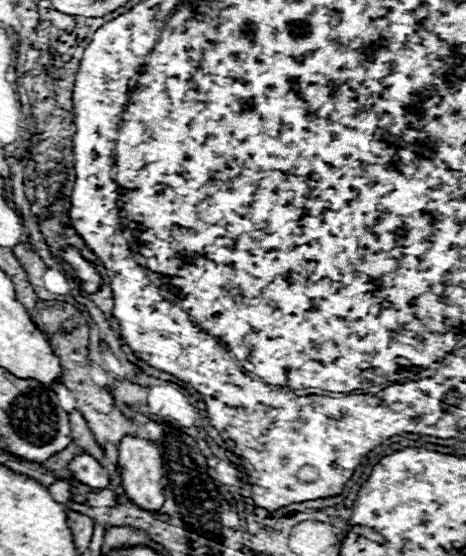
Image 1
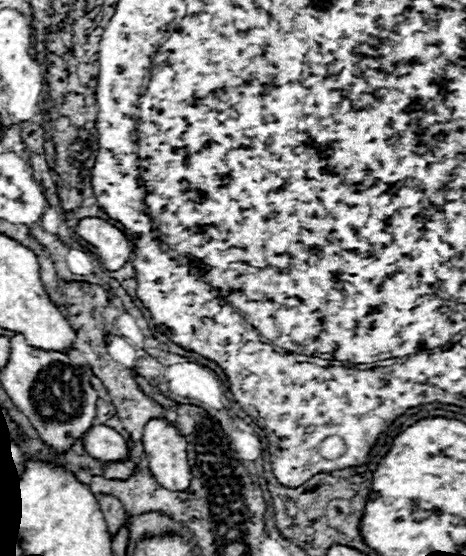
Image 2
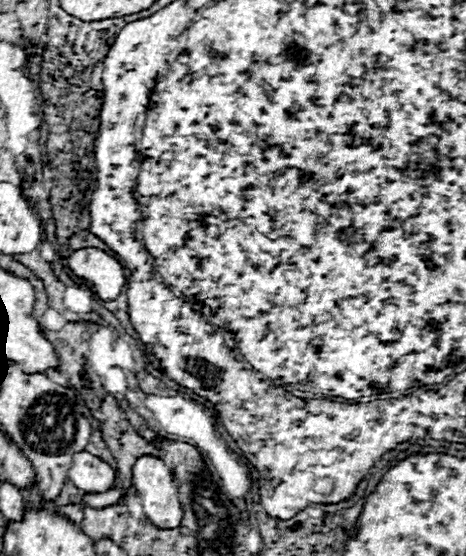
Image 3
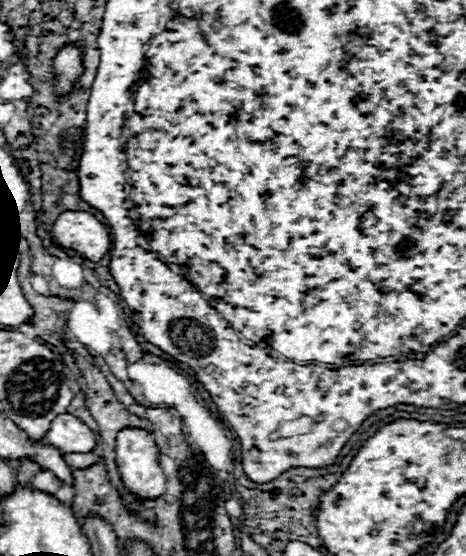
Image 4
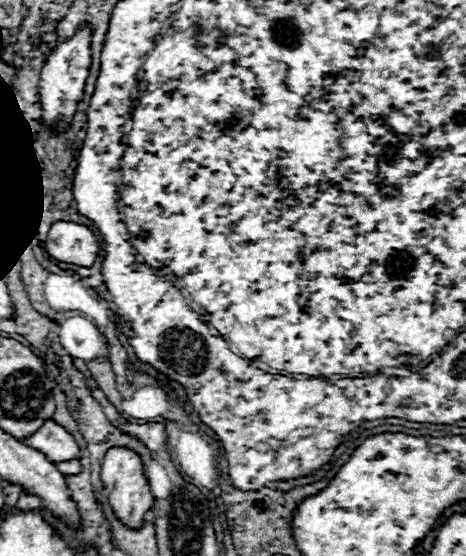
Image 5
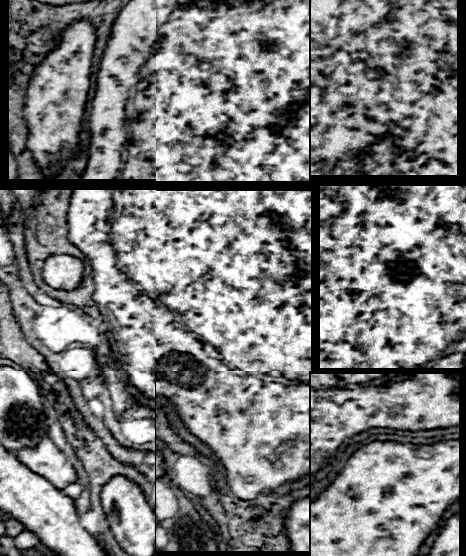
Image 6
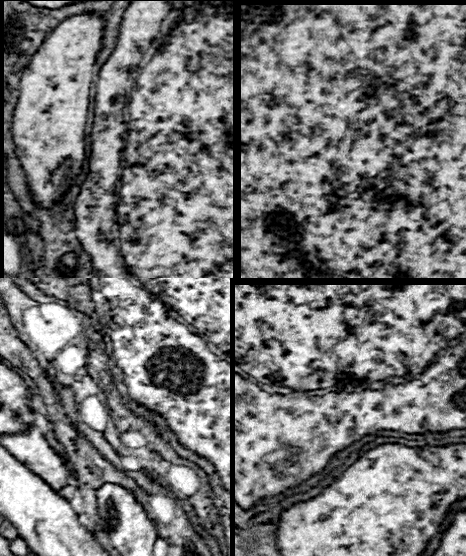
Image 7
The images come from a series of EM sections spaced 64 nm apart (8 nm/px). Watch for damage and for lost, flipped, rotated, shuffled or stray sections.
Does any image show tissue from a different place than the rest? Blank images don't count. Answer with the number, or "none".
none

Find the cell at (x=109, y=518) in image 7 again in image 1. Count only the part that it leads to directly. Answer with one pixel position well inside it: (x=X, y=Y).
(x=140, y=461)

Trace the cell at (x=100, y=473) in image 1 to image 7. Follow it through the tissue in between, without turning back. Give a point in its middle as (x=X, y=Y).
(x=32, y=450)

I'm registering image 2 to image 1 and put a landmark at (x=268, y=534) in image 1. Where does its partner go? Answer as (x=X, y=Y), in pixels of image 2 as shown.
(x=295, y=506)

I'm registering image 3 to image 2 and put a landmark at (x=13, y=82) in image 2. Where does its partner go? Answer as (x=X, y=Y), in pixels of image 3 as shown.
(x=15, y=110)

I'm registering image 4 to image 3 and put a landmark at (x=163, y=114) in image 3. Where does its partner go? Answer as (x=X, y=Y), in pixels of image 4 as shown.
(x=154, y=78)

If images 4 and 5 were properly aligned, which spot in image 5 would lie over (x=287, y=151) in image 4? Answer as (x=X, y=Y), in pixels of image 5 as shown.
(x=283, y=164)

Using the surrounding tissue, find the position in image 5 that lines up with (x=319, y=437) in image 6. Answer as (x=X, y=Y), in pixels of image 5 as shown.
(x=323, y=422)

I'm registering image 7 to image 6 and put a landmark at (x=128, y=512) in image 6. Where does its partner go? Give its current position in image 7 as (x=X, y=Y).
(x=126, y=512)

